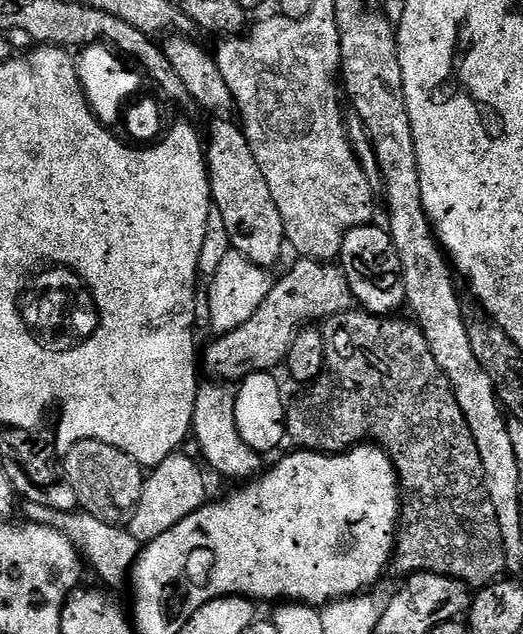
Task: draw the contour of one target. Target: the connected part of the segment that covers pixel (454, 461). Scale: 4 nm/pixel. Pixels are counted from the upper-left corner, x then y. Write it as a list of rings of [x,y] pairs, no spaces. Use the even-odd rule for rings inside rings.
[[[349,310],[339,312],[337,316],[330,316],[323,321],[324,334],[324,370],[319,378],[296,401],[287,405],[287,439],[293,440],[295,447],[310,452],[327,452],[335,454],[346,452],[358,444],[371,442],[381,448],[392,460],[396,467],[396,478],[400,481],[400,518],[396,530],[396,547],[392,553],[391,567],[397,568],[403,574],[413,572],[433,572],[443,576],[453,576],[456,580],[468,585],[473,590],[485,588],[488,584],[494,584],[502,576],[502,545],[500,543],[500,531],[494,514],[494,506],[490,506],[488,495],[484,489],[484,475],[482,474],[482,462],[478,458],[478,446],[474,446],[474,434],[470,434],[470,426],[466,426],[466,417],[458,407],[458,398],[454,398],[454,390],[450,382],[438,370],[438,362],[434,362],[434,354],[430,354],[430,346],[426,346],[426,338],[422,330],[414,322],[400,318],[385,318],[374,316],[363,310]]]

